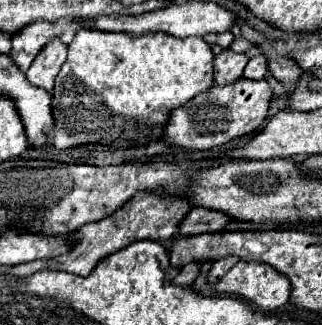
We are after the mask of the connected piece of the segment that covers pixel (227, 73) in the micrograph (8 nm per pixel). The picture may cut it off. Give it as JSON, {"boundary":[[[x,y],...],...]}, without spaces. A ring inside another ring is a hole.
{"boundary":[[[221,50],[215,56],[215,84],[225,86],[241,78],[247,62],[249,62],[247,54],[237,54],[233,50]]]}

